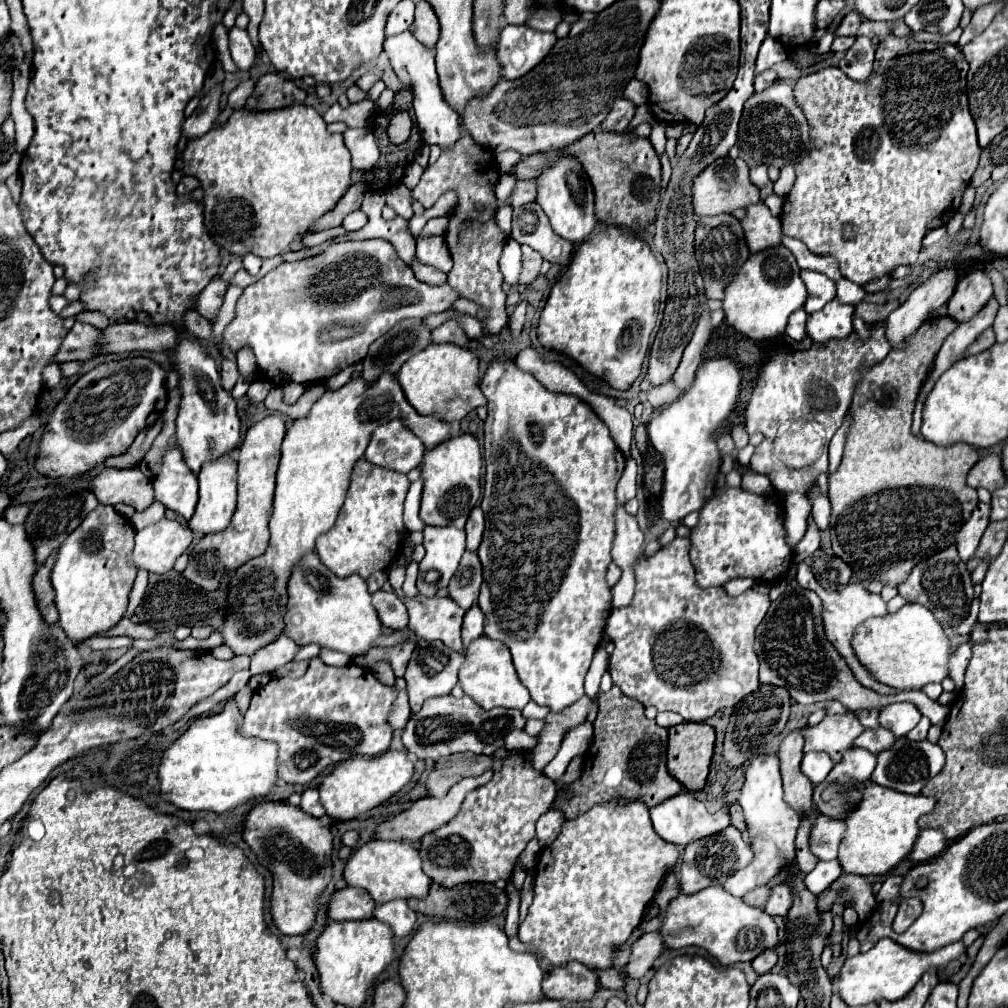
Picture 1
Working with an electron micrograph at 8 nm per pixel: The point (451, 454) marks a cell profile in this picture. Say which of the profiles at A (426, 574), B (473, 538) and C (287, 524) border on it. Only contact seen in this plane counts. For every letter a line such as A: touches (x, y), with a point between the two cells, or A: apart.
A: touches (445, 525)
B: touches (469, 514)
C: touches (441, 442)

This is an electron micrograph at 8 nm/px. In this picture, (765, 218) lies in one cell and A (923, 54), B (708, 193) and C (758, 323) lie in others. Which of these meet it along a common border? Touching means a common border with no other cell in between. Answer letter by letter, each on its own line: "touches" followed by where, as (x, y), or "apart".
A: touches (780, 226)
B: touches (752, 204)
C: touches (765, 248)

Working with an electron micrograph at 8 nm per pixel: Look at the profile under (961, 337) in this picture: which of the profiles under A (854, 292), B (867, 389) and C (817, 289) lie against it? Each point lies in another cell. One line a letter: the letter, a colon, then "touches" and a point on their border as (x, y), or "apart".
A: apart
B: touches (924, 382)
C: apart

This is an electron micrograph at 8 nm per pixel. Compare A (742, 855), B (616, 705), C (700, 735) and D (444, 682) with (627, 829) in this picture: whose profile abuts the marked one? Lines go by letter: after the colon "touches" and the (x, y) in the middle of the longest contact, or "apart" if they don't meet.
A: touches (679, 860)
B: touches (610, 801)
C: apart
D: apart

